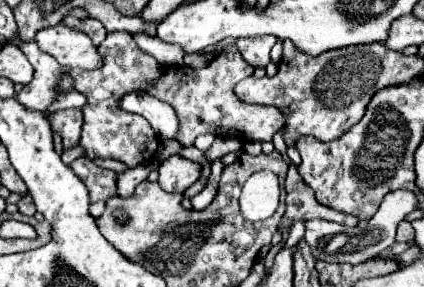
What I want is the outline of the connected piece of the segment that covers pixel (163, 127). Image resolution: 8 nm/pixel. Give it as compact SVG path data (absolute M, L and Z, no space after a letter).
M130 92L120 100L120 108L126 112L136 112L144 116L162 140L176 138L178 120L176 120L172 106L168 106L166 102L154 96L148 96L146 92L138 92L138 94Z

